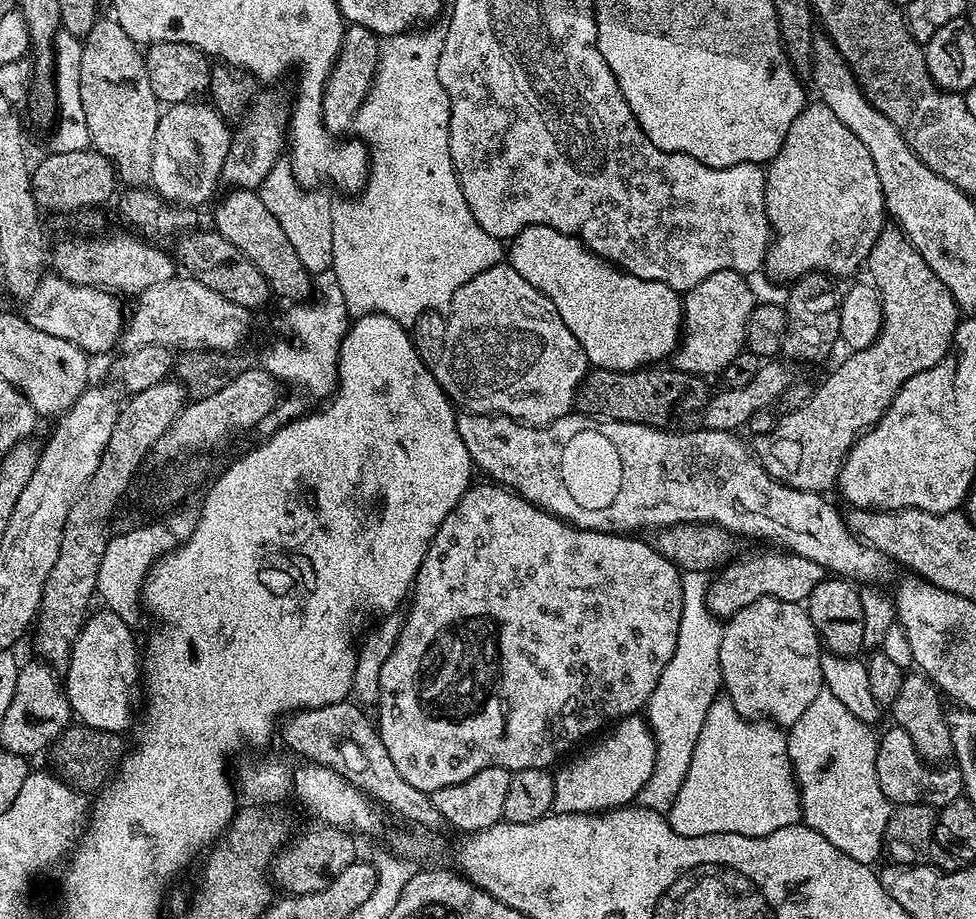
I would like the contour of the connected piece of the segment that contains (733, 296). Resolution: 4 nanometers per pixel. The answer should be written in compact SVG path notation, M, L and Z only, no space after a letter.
M718 270L718 274L698 282L691 292L683 293L682 335L674 352L675 367L705 378L711 377L711 372L723 373L730 358L745 351L746 322L756 305L745 273L734 270Z

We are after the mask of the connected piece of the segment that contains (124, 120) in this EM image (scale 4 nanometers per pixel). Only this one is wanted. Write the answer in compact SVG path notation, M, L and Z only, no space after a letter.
M115 18L97 20L94 30L82 40L82 70L80 71L80 93L82 110L86 110L86 126L90 130L91 147L100 152L116 166L119 183L124 186L144 186L152 178L152 147L154 130L158 130L158 118L162 105L156 99L154 86L150 86L150 74L146 70L141 45L122 30Z

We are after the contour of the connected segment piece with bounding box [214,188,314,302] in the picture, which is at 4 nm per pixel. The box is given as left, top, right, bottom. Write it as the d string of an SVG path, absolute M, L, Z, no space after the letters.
M238 188L229 193L216 208L215 231L232 242L262 272L277 297L285 296L291 302L307 301L314 292L314 276L304 268L302 259L294 250L293 243L286 238L277 218L270 214L255 191Z

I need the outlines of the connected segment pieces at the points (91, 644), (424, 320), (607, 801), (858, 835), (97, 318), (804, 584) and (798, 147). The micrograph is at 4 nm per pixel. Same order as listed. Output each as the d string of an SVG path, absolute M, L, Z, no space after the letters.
M95 612L85 619L78 638L72 643L68 667L62 676L62 687L68 698L68 705L72 707L73 717L84 727L124 734L132 724L132 703L142 684L142 656L138 648L136 652L136 640L128 629L129 621L123 620L117 612Z
M507 262L495 264L490 270L482 270L482 274L470 278L470 282L463 284L454 294L452 303L446 309L446 315L448 317L444 317L444 314L441 314L439 311L424 313L419 320L415 321L414 343L416 352L422 358L422 362L430 370L430 374L434 374L438 386L442 386L442 390L448 395L448 399L452 401L457 409L465 412L480 412L483 416L495 414L497 416L520 418L523 417L524 399L527 396L536 396L535 423L540 426L552 424L558 418L569 415L573 411L576 403L576 391L579 390L580 383L584 381L585 376L590 371L586 354L582 350L578 338L574 338L574 334L570 334L566 322L562 322L562 318L558 314L558 310L550 302L550 298L546 298L538 289L530 286L530 282L526 282L526 278L522 278L522 274L518 274L518 270L514 270L511 264Z
M640 714L625 716L615 721L603 736L604 741L601 744L586 749L581 756L573 755L573 760L560 773L555 773L556 785L552 806L557 813L599 814L610 808L622 808L631 805L636 795L646 786L654 770L656 757L656 743L647 719Z
M822 690L806 706L806 711L798 722L787 729L788 757L792 763L792 772L796 775L796 788L800 791L800 814L802 823L818 830L826 842L838 846L842 854L850 854L854 862L875 865L875 860L882 856L884 846L884 831L886 822L890 822L890 814L894 805L882 794L882 786L878 786L878 770L876 769L877 733L873 725L864 724L834 694Z
M48 274L27 301L28 309L23 309L22 315L30 322L30 326L46 334L54 334L54 338L66 338L66 342L74 342L74 346L84 352L108 352L115 344L117 347L126 323L126 312L120 309L116 300L119 299L103 288L82 286L59 274Z
M783 554L784 556L752 556L749 560L729 563L715 573L708 585L708 610L717 618L731 618L746 606L773 596L775 600L785 600L791 604L803 605L808 596L826 578L825 570L810 558Z
M812 102L805 103L804 109L798 114L798 118L794 118L794 122L790 122L790 130L786 134L778 154L770 161L766 168L764 201L766 202L768 223L772 226L772 239L768 245L768 253L764 255L763 267L766 269L768 276L780 282L785 282L784 280L795 282L801 276L811 272L823 272L833 278L850 275L859 264L861 267L867 261L878 234L886 226L886 209L884 207L884 195L882 194L882 182L878 182L878 170L874 170L874 162L870 158L870 153L866 150L866 146L862 146L861 140L835 116L834 110L830 110L830 106L819 102L813 102L813 104Z

